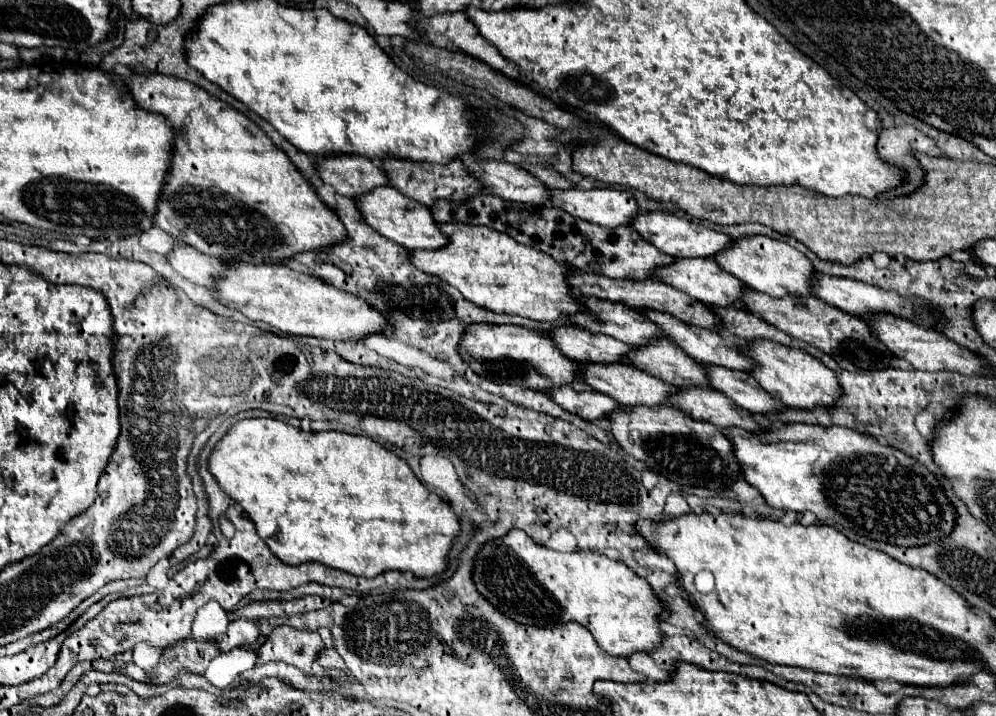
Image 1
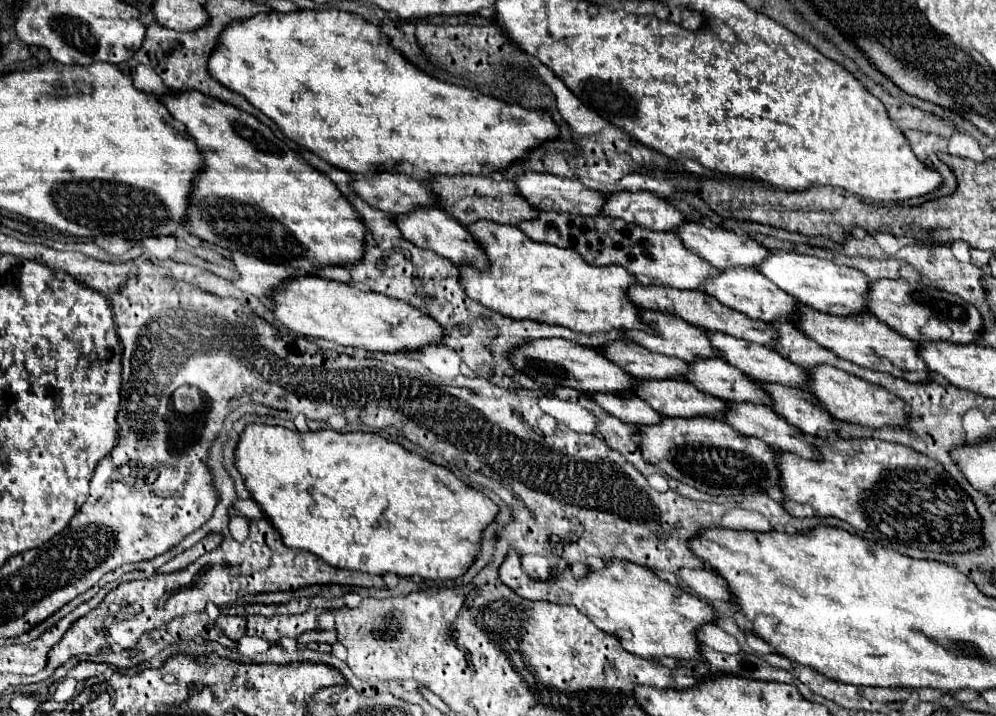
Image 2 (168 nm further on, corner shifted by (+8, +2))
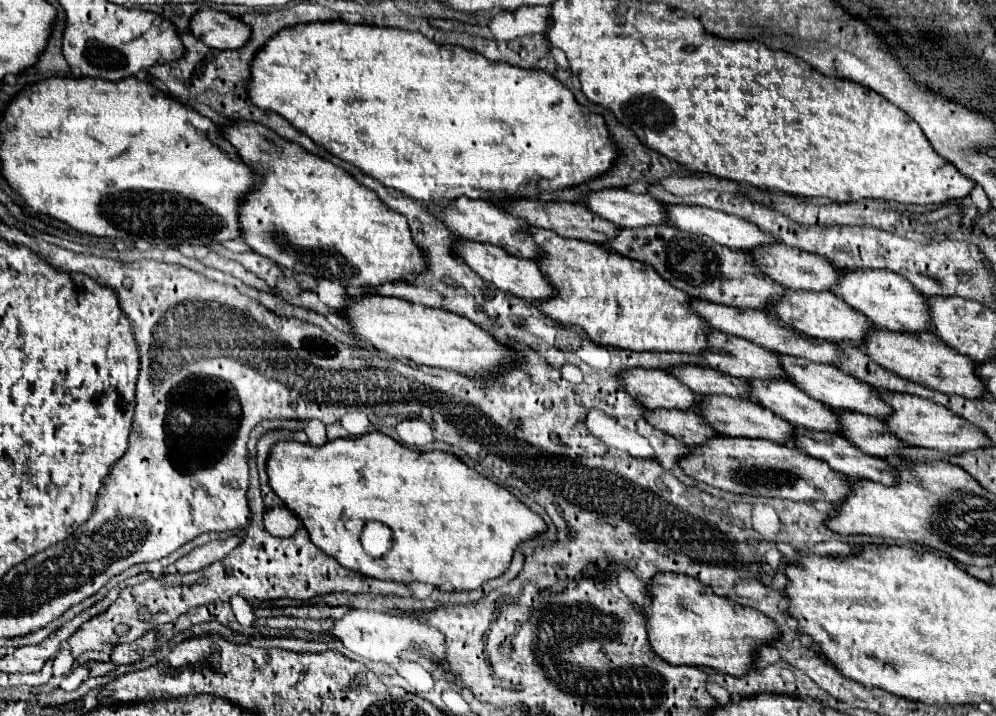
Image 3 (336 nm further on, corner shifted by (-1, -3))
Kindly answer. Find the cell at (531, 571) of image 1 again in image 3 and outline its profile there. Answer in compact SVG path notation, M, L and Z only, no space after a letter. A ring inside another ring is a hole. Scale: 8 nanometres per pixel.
M658 573L652 577L650 587L650 603L642 607L642 615L646 619L646 631L652 651L670 665L696 665L696 667L710 667L718 673L728 675L746 675L752 667L752 653L758 645L768 645L772 639L778 637L778 627L772 619L754 611L750 607L736 605L724 597L718 597L700 581L680 575L680 573Z

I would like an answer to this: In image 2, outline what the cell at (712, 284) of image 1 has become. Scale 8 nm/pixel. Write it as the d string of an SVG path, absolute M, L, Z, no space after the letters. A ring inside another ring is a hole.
M745 268L723 270L719 276L707 278L703 282L703 292L707 292L709 296L715 296L725 306L739 310L755 320L777 322L777 320L795 320L799 316L799 302L795 302L795 298L779 290L779 286L775 286L771 280L763 278L763 274L757 274L755 268L753 270L745 270Z

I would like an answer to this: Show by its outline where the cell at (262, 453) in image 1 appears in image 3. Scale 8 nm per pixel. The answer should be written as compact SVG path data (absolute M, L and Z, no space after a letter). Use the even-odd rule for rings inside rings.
M378 431L354 439L334 439L322 447L298 441L278 441L270 451L266 473L270 489L296 517L300 517L318 549L334 557L342 567L374 579L398 583L420 581L440 589L448 587L450 591L474 591L508 569L512 551L520 541L546 531L544 521L536 513L504 487L466 467L456 455L442 451L418 453ZM366 521L380 521L392 529L392 549L380 559L370 557L362 549L360 533Z

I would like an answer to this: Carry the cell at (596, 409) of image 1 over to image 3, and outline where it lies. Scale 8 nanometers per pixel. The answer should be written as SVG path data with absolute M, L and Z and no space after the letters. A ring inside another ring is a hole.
M646 409L644 419L658 427L660 431L666 431L676 441L694 447L706 441L706 437L718 435L704 419L700 419L698 413L692 411L680 411L680 409Z

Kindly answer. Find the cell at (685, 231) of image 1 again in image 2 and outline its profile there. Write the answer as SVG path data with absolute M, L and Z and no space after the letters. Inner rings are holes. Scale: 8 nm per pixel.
M691 222L691 224L687 224L687 226L681 226L681 228L675 230L675 232L681 236L683 244L685 244L691 252L699 254L703 260L711 262L711 264L713 264L715 268L719 268L719 270L727 270L727 268L735 268L735 266L755 268L755 266L759 266L759 264L763 262L763 258L767 258L767 254L771 254L763 244L759 244L759 242L753 240L749 234L739 232L739 230L727 230L727 228L721 228L721 226L717 226L717 228L707 228L707 226L703 226L703 224L699 224L699 222Z

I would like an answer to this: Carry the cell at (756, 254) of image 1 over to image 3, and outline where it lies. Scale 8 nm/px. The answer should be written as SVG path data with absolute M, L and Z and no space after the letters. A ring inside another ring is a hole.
M842 269L834 287L830 289L838 299L864 315L870 323L890 331L926 331L928 315L924 295L916 291L906 279L886 269Z

